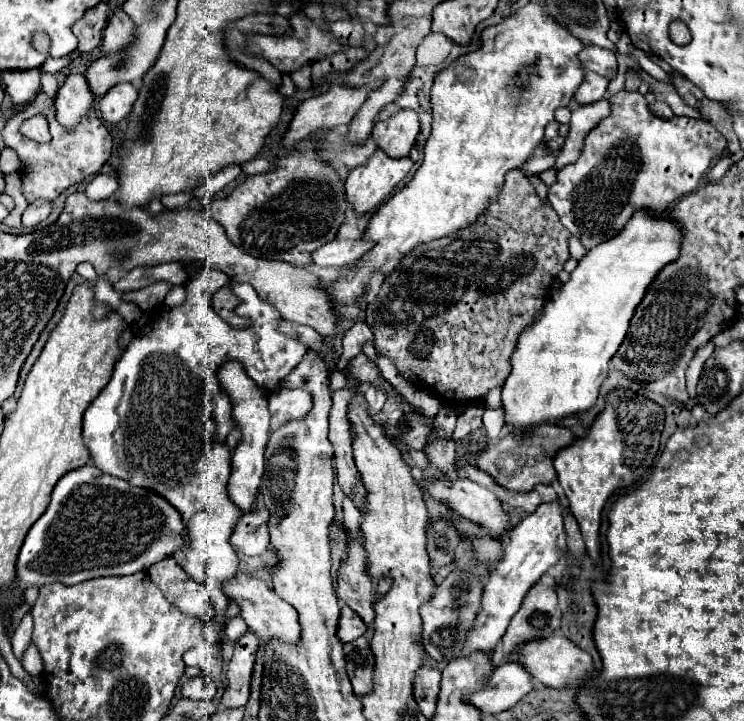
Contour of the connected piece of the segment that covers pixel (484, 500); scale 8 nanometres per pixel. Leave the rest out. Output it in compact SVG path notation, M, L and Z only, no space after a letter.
M458 477L458 479L436 479L434 483L420 481L420 487L438 503L446 505L450 511L464 515L474 523L482 523L488 531L500 533L508 523L508 513L504 513L502 503L492 491L480 487L478 483Z

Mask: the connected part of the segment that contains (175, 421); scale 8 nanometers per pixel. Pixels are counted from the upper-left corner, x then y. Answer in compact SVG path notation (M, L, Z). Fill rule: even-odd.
M204 263L202 269L198 269L196 273L188 277L184 285L186 287L184 303L178 307L158 309L152 319L150 331L146 335L134 337L128 343L126 351L116 361L110 383L102 389L96 401L86 409L84 431L82 431L90 457L100 471L126 479L134 487L156 491L156 495L172 501L172 505L180 511L182 523L186 527L186 543L172 557L176 559L176 563L180 563L180 567L184 567L184 571L190 577L194 577L196 581L204 585L214 585L214 587L220 587L224 579L236 575L238 571L238 555L236 551L232 551L230 535L234 531L238 517L242 515L238 507L228 499L228 493L226 493L226 485L230 477L230 449L226 447L226 437L236 427L236 423L232 419L232 399L220 387L218 369L228 361L240 361L248 377L254 379L256 385L266 391L266 395L270 395L270 391L274 391L280 385L280 381L302 361L306 353L304 343L294 341L290 339L290 335L280 333L282 315L270 303L260 301L260 297L248 283L232 283L232 291L234 295L242 299L242 303L236 307L236 313L240 317L252 319L252 327L248 329L230 327L214 311L214 305L212 305L212 295L226 283L230 283L228 275L224 275L224 271L212 267L210 263ZM122 363L130 363L132 367L128 377L126 377L126 371L122 369Z

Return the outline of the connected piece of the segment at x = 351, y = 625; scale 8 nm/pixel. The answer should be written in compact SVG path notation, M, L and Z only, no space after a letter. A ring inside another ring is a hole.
M346 605L340 607L340 623L338 623L338 631L336 631L336 637L342 641L342 643L348 643L348 641L354 641L358 637L362 637L366 633L366 625L362 623L362 619Z

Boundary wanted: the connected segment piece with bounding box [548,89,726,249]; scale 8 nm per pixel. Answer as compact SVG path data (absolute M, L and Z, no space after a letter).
M618 91L610 103L610 115L602 119L588 135L582 147L582 155L576 163L556 171L556 183L548 187L548 201L560 217L560 223L582 241L586 249L614 237L642 207L650 207L654 213L668 209L670 201L692 193L700 179L710 169L712 161L726 149L726 137L718 133L710 123L690 117L660 119L650 113L646 99L638 91Z

